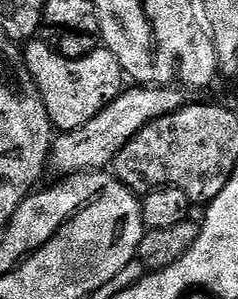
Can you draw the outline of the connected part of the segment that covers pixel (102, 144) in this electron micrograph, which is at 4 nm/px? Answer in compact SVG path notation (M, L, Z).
M133 85L122 90L111 105L99 112L87 125L68 133L61 133L54 138L51 152L52 170L58 171L58 176L68 177L80 175L82 171L99 171L108 168L113 158L151 121L159 117L167 117L171 113L181 110L186 106L186 92L180 86L155 87L152 85Z

